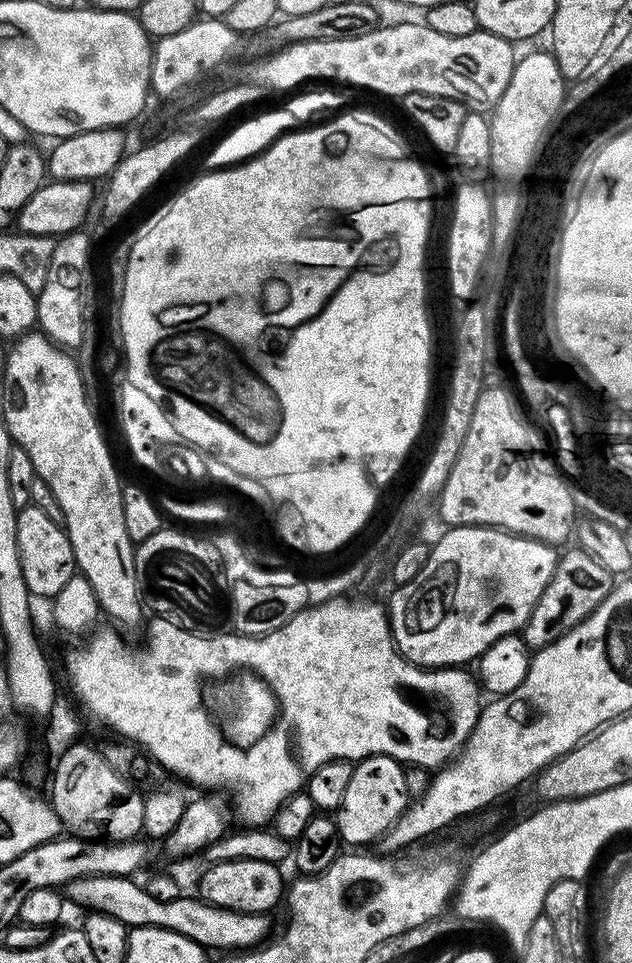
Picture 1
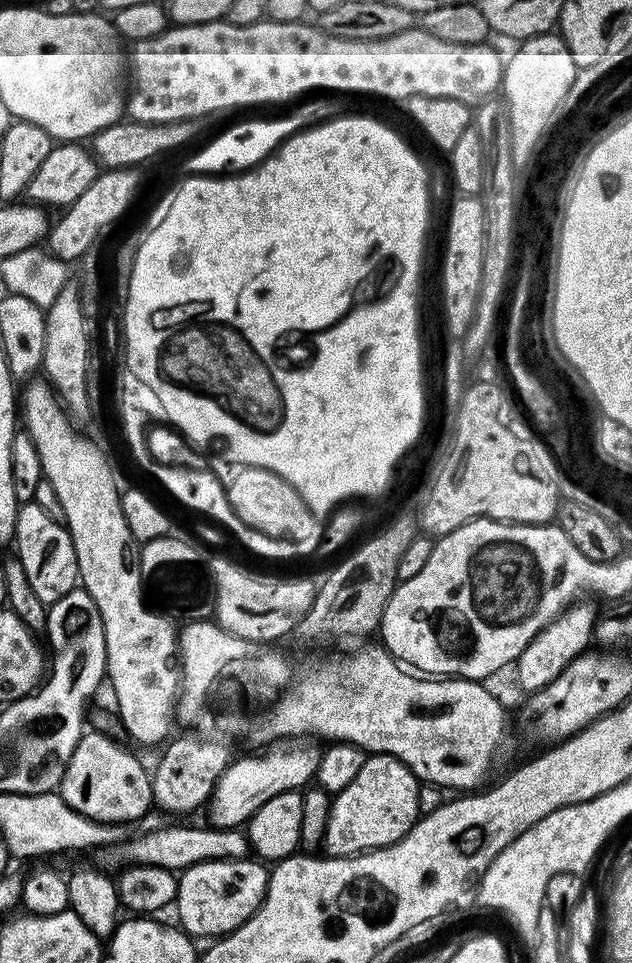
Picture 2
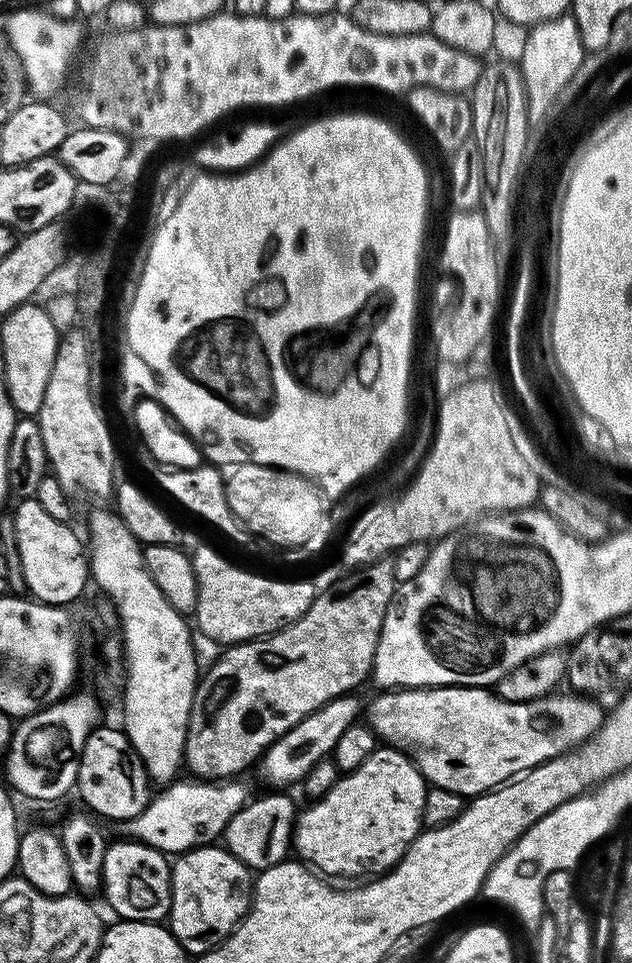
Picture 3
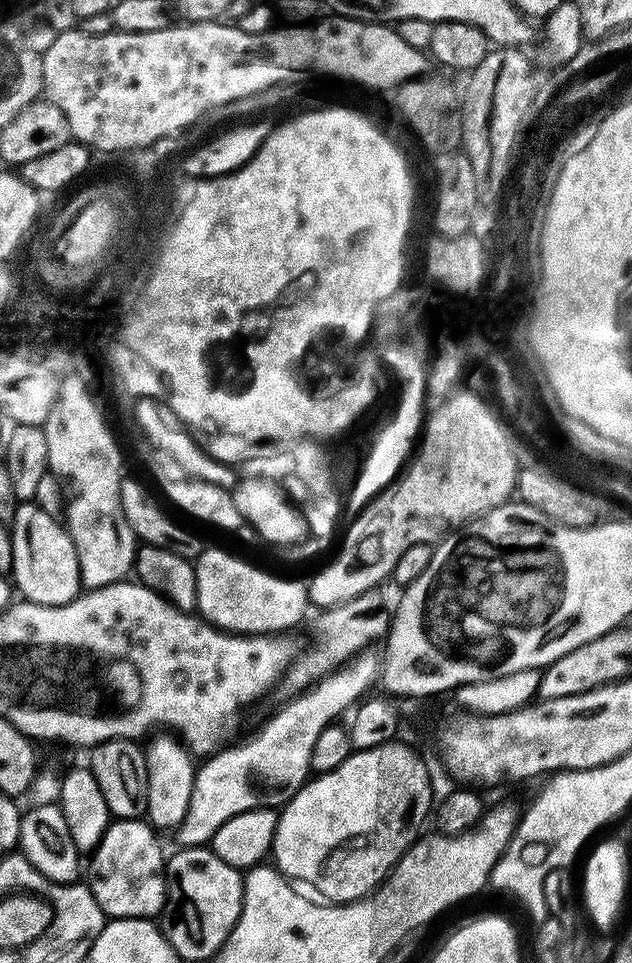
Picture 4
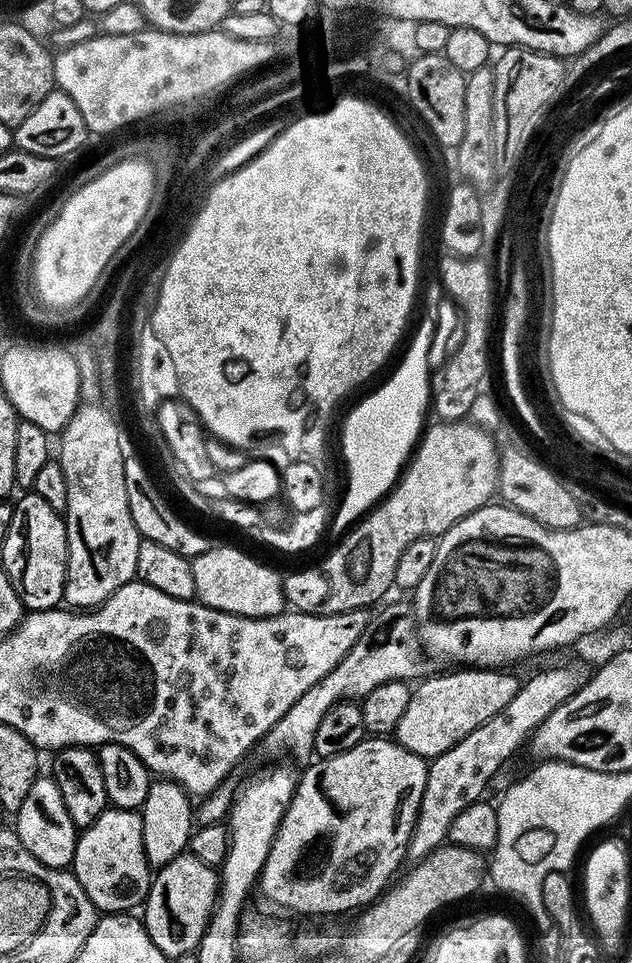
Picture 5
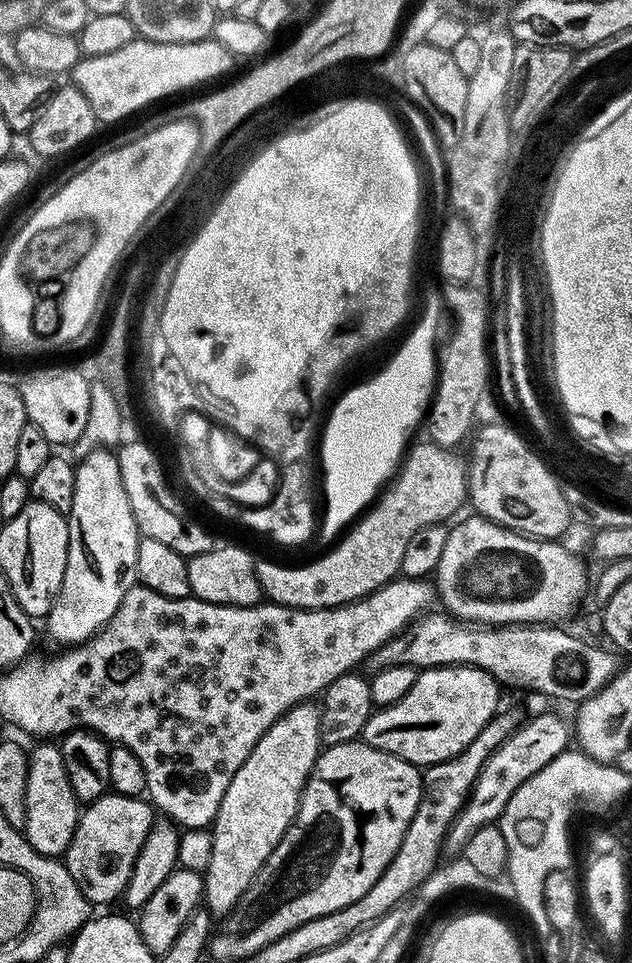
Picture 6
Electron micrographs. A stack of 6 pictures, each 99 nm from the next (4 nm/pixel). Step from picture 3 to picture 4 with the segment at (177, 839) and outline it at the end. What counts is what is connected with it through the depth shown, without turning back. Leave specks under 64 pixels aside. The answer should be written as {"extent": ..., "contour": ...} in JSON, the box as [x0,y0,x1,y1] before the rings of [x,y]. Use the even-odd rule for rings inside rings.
{"extent":[178,651,382,848],"contour":[[[372,651],[358,653],[351,660],[347,660],[341,668],[334,669],[330,675],[316,681],[311,688],[305,688],[303,692],[291,697],[286,702],[288,704],[284,705],[280,712],[273,714],[253,740],[248,740],[245,744],[233,743],[231,746],[225,746],[197,767],[194,790],[190,794],[190,806],[186,806],[186,818],[182,818],[178,829],[180,848],[203,848],[214,838],[222,822],[230,822],[230,818],[251,808],[267,806],[279,809],[287,804],[290,798],[294,798],[294,794],[310,779],[310,754],[314,750],[314,742],[318,742],[318,734],[322,734],[322,730],[326,730],[328,724],[339,721],[344,711],[347,713],[355,709],[379,681],[382,656],[379,651]]]}

